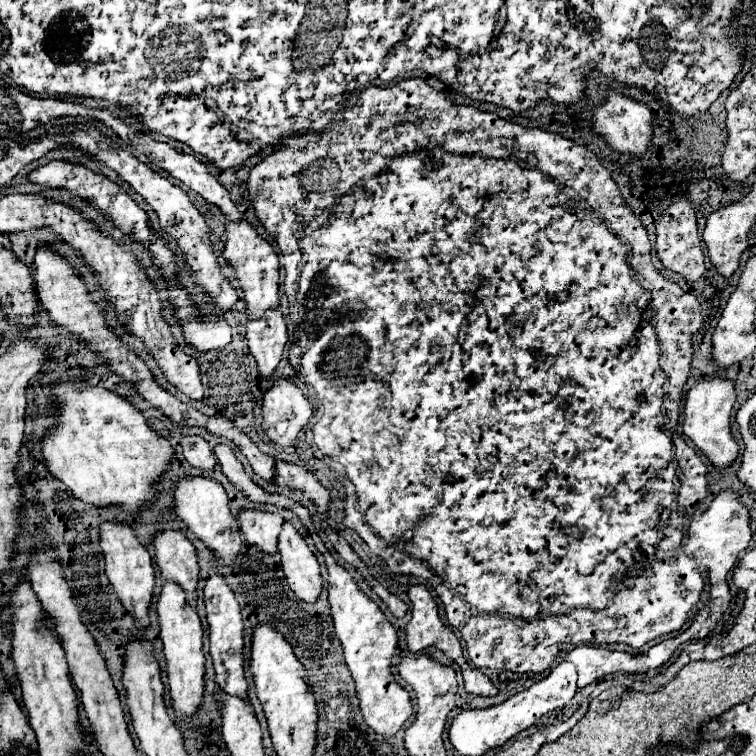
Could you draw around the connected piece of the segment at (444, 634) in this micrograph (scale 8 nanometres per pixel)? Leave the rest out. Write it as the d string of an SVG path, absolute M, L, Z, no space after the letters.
M412 586L408 590L412 602L412 620L406 626L406 646L410 652L420 652L424 648L438 648L450 660L462 658L462 648L458 636L440 620L438 608L426 586Z

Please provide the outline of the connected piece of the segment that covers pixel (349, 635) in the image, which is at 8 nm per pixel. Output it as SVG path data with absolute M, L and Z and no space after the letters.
M334 560L334 576L328 578L328 584L330 584L328 598L330 598L330 610L332 610L336 636L342 642L344 660L356 682L364 722L382 736L394 736L404 726L404 722L412 716L410 696L394 680L390 672L390 658L398 644L396 630L386 620L386 616L380 612L378 604L370 602L360 592L358 584L352 580L352 576L342 566L336 564L336 560Z

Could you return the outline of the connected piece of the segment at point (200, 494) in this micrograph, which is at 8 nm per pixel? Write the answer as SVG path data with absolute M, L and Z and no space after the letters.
M188 476L182 478L176 486L176 512L182 522L186 522L188 530L206 544L206 548L212 550L214 558L218 558L224 566L234 566L236 556L240 554L242 540L240 540L240 528L234 516L228 508L228 496L214 478L206 476Z

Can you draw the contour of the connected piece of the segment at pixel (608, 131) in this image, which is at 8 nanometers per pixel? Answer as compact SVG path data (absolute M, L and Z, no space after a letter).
M614 90L608 92L606 104L596 108L594 116L592 116L592 124L594 124L596 132L600 132L600 136L608 144L612 144L618 152L628 152L628 154L642 154L644 150L648 150L648 146L652 142L650 120L652 120L652 112L646 104L626 98L622 94L616 94Z

